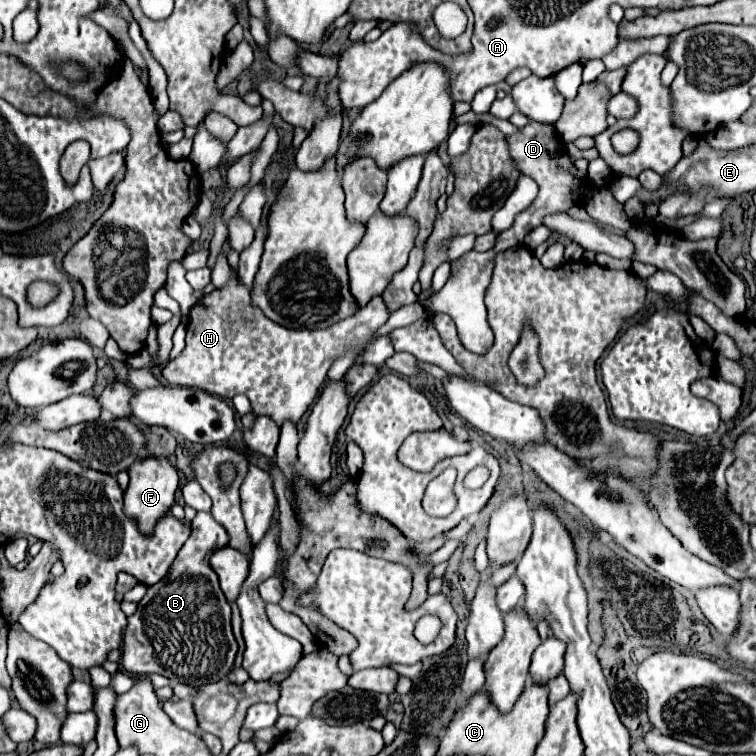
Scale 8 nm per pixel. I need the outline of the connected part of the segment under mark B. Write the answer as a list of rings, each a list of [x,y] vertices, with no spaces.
[[[198,512],[192,520],[192,534],[182,546],[176,564],[172,570],[148,588],[146,596],[138,602],[138,610],[128,618],[128,626],[124,632],[124,646],[122,646],[122,666],[126,672],[136,676],[146,674],[162,674],[174,682],[188,684],[188,686],[204,686],[208,682],[218,682],[228,676],[234,668],[234,658],[238,652],[232,624],[230,624],[230,606],[224,594],[208,594],[218,590],[218,576],[208,564],[208,556],[216,550],[216,546],[228,546],[228,532],[222,524],[218,524],[210,514]]]

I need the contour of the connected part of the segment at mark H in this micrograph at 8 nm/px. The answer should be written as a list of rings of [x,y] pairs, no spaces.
[[[232,268],[232,278],[226,286],[202,296],[188,314],[186,326],[186,348],[184,352],[168,362],[162,370],[162,376],[172,386],[190,386],[204,392],[216,394],[220,398],[234,398],[236,394],[246,394],[256,416],[268,416],[278,426],[286,420],[298,422],[308,406],[318,396],[320,386],[326,380],[326,372],[332,362],[346,350],[360,350],[374,336],[374,332],[388,320],[388,308],[382,298],[372,298],[368,306],[360,308],[350,318],[344,318],[324,330],[288,330],[268,320],[260,310],[250,304],[250,288],[244,286],[238,278],[238,272]]]

